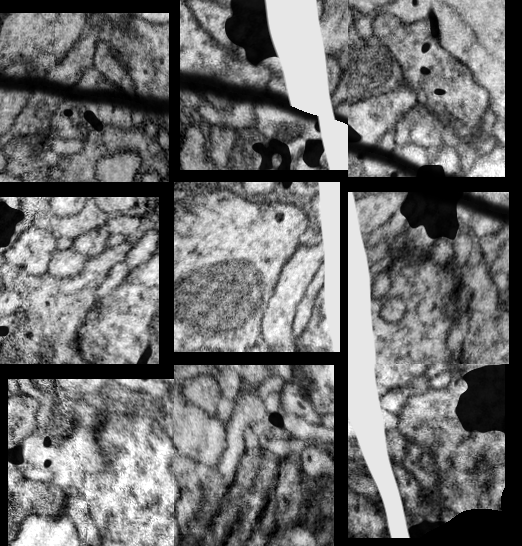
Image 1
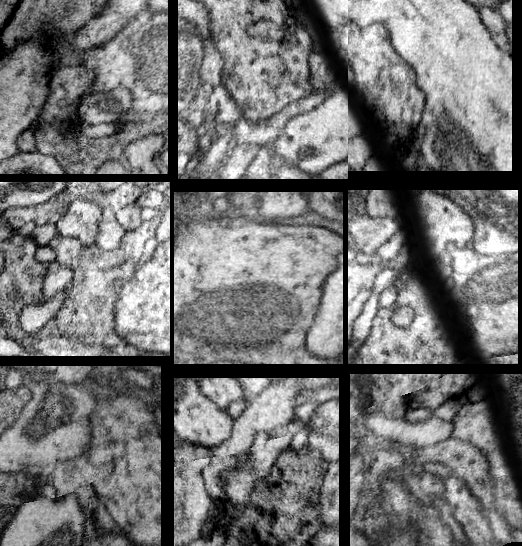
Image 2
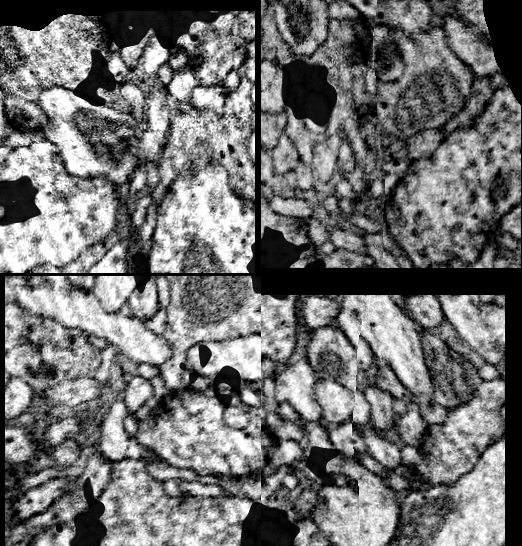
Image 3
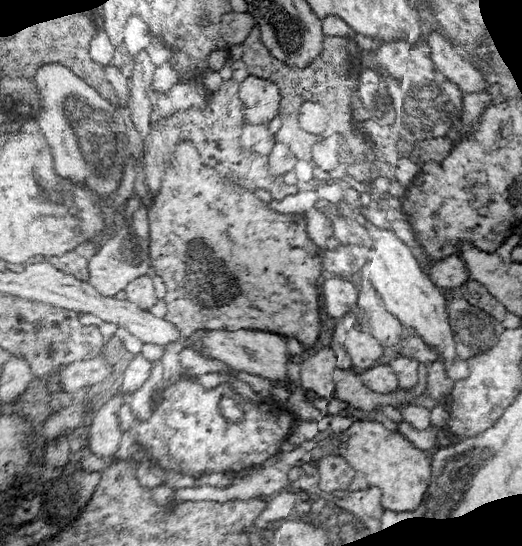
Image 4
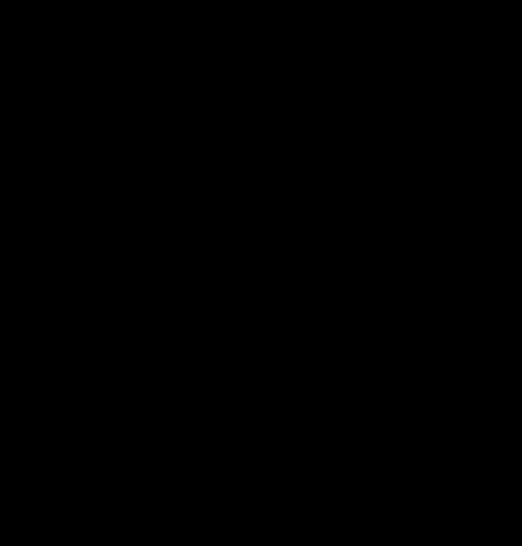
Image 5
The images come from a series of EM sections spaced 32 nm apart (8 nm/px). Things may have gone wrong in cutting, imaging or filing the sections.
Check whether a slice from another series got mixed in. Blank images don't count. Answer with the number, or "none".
none

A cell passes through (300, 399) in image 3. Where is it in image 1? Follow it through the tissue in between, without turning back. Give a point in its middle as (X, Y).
(371, 211)

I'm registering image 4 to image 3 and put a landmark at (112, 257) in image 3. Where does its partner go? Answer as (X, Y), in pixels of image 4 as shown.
(109, 251)

